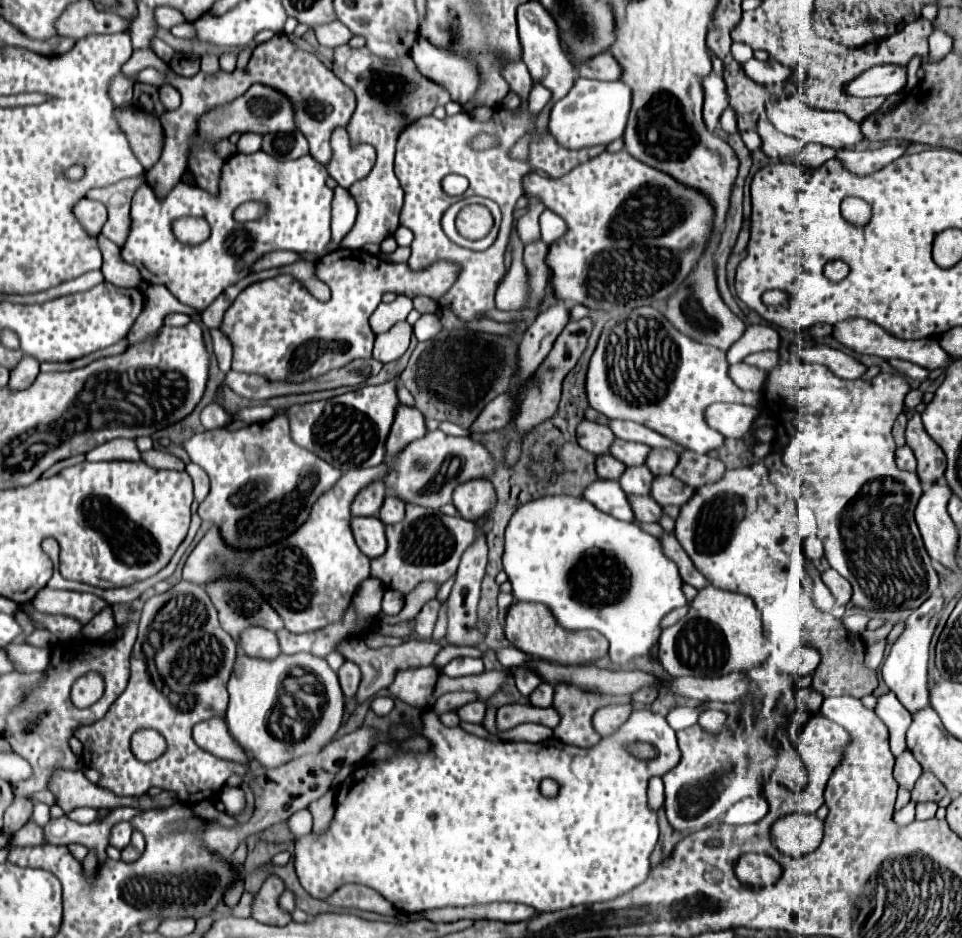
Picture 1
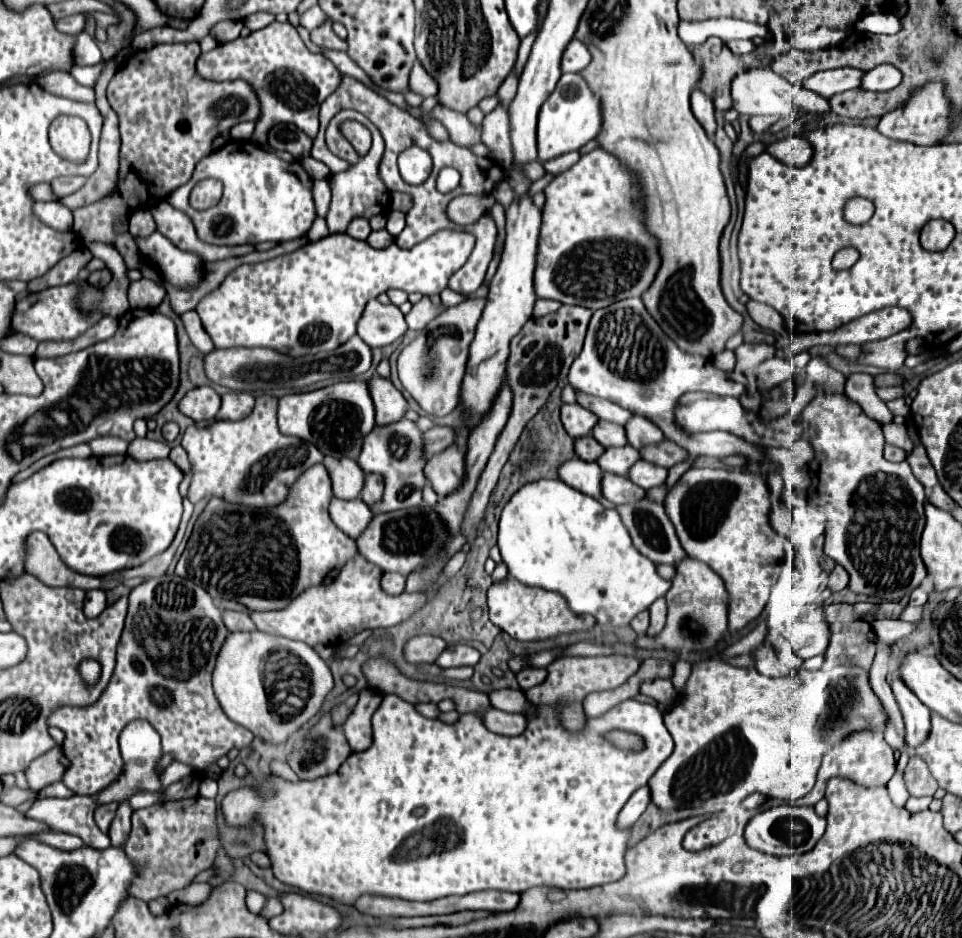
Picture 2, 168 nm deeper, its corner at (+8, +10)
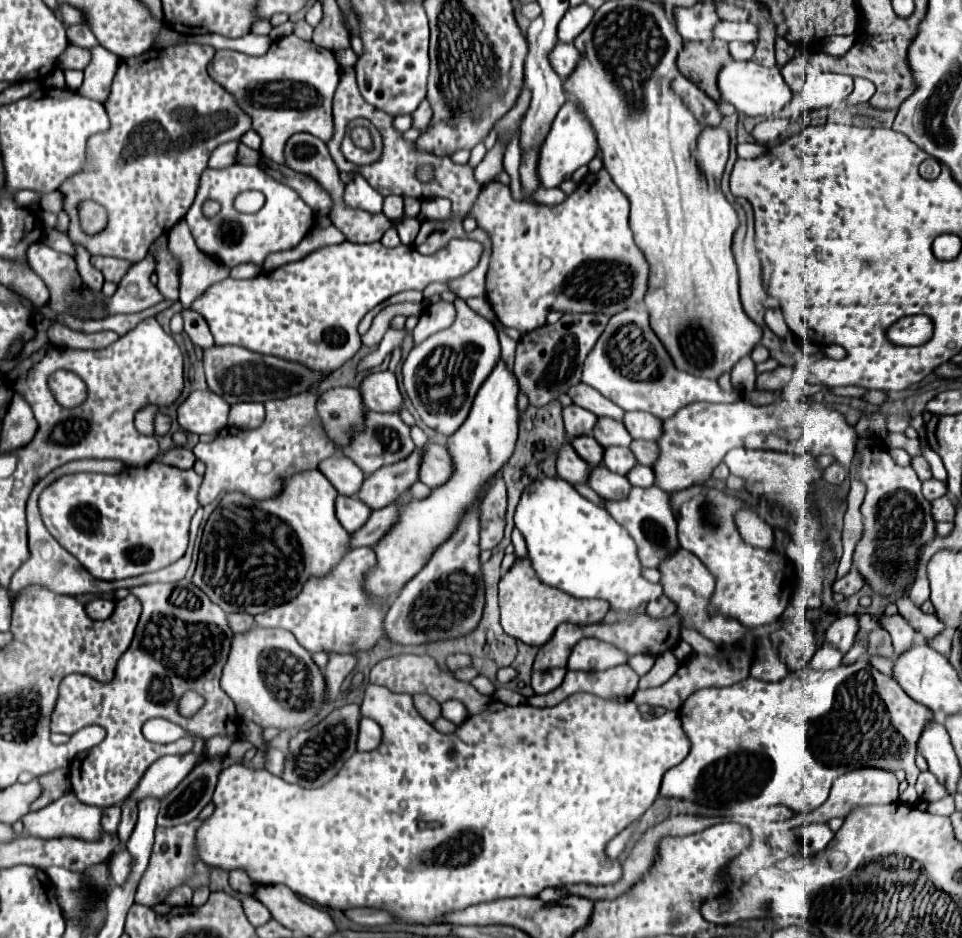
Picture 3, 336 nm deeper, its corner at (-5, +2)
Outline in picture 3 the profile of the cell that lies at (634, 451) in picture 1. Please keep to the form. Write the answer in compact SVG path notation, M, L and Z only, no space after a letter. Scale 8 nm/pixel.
M600 418L596 428L594 428L594 438L598 440L600 446L630 446L632 436L628 434L624 424L618 424L616 420L606 420Z

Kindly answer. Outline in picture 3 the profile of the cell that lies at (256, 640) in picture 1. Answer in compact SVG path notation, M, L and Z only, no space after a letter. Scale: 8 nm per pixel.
M228 614L228 620L232 632L248 632L254 626L254 616L250 614Z

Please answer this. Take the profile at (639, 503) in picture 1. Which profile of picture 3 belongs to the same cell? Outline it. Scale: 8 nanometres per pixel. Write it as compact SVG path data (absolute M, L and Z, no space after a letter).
M598 466L598 468L592 468L592 472L590 472L590 488L594 492L598 492L604 500L618 502L630 494L632 484L628 482L626 476L618 476L618 474L610 472L608 468Z

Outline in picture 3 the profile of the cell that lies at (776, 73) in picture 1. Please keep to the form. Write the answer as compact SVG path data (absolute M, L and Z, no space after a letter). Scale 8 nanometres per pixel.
M730 42L728 44L730 48L730 56L734 60L752 60L754 56L754 44L746 44L746 42Z

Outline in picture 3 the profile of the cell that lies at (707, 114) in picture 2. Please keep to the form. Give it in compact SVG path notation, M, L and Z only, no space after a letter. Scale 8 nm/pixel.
M706 126L702 130L702 136L698 138L698 164L702 164L702 170L708 176L714 176L714 180L722 178L726 160L728 160L728 148L730 148L730 136L728 130L720 126Z

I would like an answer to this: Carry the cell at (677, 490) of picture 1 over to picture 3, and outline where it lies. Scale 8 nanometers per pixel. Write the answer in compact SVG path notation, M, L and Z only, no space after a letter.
M638 464L638 468L634 468L634 472L630 472L628 480L632 482L632 486L642 486L642 488L650 488L656 484L656 476L652 468L646 468L642 464Z

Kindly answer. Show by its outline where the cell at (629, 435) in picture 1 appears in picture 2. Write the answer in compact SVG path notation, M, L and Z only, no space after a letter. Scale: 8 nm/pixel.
M575 390L575 394L577 394L577 404L581 404L581 406L587 408L587 410L591 410L591 412L597 414L601 420L615 422L615 424L621 424L621 426L623 426L623 424L633 416L629 410L625 410L625 408L621 408L621 406L609 402L609 400L601 400L601 398L597 398L597 396L589 396L589 394L577 392L577 390Z

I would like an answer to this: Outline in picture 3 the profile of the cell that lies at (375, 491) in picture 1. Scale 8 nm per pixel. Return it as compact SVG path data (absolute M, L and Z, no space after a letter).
M330 456L324 460L318 470L334 484L342 496L356 496L364 482L364 472L348 456Z

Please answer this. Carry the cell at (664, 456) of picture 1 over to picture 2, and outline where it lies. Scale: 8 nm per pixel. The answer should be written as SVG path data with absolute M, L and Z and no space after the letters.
M633 416L633 420L625 424L625 432L627 432L627 442L633 448L641 448L645 444L657 444L665 438L663 432L643 416Z

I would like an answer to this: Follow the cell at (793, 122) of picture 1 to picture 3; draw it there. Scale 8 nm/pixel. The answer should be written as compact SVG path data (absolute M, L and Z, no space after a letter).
M732 60L718 72L718 86L722 92L722 98L730 104L736 106L738 112L744 112L746 116L772 116L774 112L780 112L790 100L792 100L792 90L784 82L780 68L764 68L758 66L756 62L736 62Z

